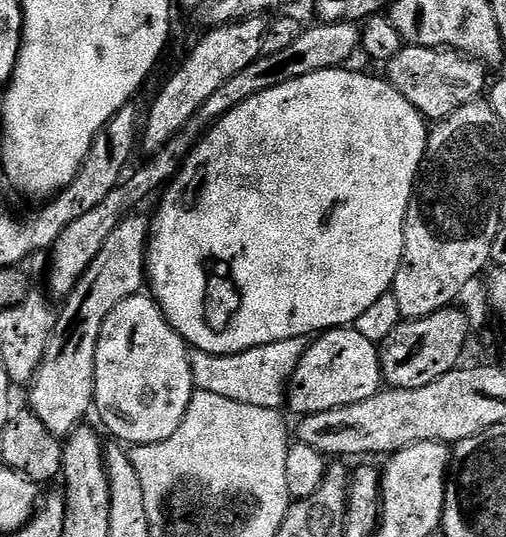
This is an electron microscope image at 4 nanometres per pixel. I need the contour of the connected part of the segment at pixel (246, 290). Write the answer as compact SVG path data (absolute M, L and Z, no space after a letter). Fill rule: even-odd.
M340 68L340 69L337 69L337 70L322 70L322 71L321 71L321 72L313 72L313 73L312 73L312 74L310 74L310 75L309 75L309 76L301 76L301 77L300 77L300 78L298 78L298 79L297 79L297 80L289 80L289 81L288 81L288 82L286 82L286 83L285 83L285 84L277 84L277 88L269 88L269 89L268 89L268 90L266 90L266 91L265 91L265 92L257 92L257 96L253 96L253 97L252 97L252 98L250 98L250 99L249 99L249 100L245 100L245 101L244 101L244 102L242 102L242 103L241 103L241 104L237 104L237 105L236 105L236 106L234 106L234 108L232 108L232 109L231 109L231 111L230 111L230 112L229 112L229 113L227 113L227 114L224 114L224 115L223 115L223 117L222 117L222 118L220 118L220 119L219 119L219 121L218 121L218 122L216 122L216 123L214 123L214 125L212 125L212 126L211 126L211 127L210 127L210 129L208 129L208 130L207 130L207 131L206 131L206 133L204 133L204 134L203 134L203 135L202 135L202 137L200 137L200 139L199 139L199 141L198 141L198 142L196 142L196 143L195 143L195 148L194 148L194 150L192 150L192 151L191 151L191 153L190 153L190 154L188 154L188 155L187 155L187 157L186 157L186 158L184 158L184 159L183 159L183 161L182 161L182 163L181 163L181 165L180 165L180 168L179 168L179 171L177 171L177 172L176 172L176 173L175 173L175 176L174 176L174 178L172 178L172 179L171 179L171 181L170 181L170 182L168 182L168 183L166 183L166 186L165 186L165 189L164 189L164 190L163 190L163 191L162 191L162 194L163 194L163 193L164 193L164 194L163 194L163 199L161 199L161 200L160 200L160 202L159 202L159 211L157 211L157 212L156 212L156 214L155 214L155 222L154 222L154 218L153 218L153 225L152 225L152 226L151 226L151 227L150 227L150 230L149 230L149 241L148 241L148 244L147 244L147 268L146 268L146 271L145 271L145 274L146 274L146 277L147 277L147 278L148 278L148 279L149 279L149 290L150 290L150 286L151 286L151 290L152 290L152 291L151 291L151 290L150 290L150 293L151 293L151 294L152 294L152 295L153 295L153 297L154 297L154 299L155 299L155 301L156 301L156 302L158 302L158 304L159 304L159 307L160 307L160 309L162 309L162 310L163 310L163 315L164 315L164 316L165 316L165 317L166 317L166 318L167 318L167 322L168 322L168 324L170 324L170 325L171 325L171 326L172 326L172 327L173 327L173 328L174 328L174 329L175 329L175 331L176 331L176 332L178 332L178 334L179 334L179 335L181 335L181 337L183 337L183 341L184 341L184 342L186 342L186 343L187 343L187 345L188 345L188 347L191 347L191 348L194 348L194 349L195 349L195 350L200 350L200 351L201 351L201 352L205 352L205 353L206 353L206 354L236 354L236 353L237 353L237 352L245 352L245 351L246 351L246 350L248 350L248 349L249 349L249 348L257 348L257 347L258 347L258 346L260 346L260 345L261 345L261 344L277 344L277 340L289 340L289 339L290 339L290 338L307 338L307 337L308 337L308 336L318 336L318 335L320 335L320 334L322 334L322 333L323 333L323 331L325 331L325 330L338 330L338 329L339 329L339 327L341 327L341 326L351 326L351 325L352 325L352 324L355 324L355 323L358 323L358 322L355 322L355 321L357 321L357 320L358 320L358 318L359 318L359 317L361 317L361 316L362 316L362 314L363 314L363 313L365 313L365 312L366 312L366 310L371 310L371 309L373 309L373 308L374 308L374 306L375 306L375 305L377 305L377 304L378 304L378 302L379 302L379 301L381 301L381 300L382 300L382 298L383 298L383 293L385 293L385 292L386 292L386 290L387 290L387 293L388 293L388 291L390 291L390 290L391 290L391 289L392 289L392 287L394 287L394 284L395 284L395 277L396 277L396 276L397 276L397 268L398 268L398 267L399 267L399 265L400 265L400 264L401 264L401 256L402 256L402 255L403 255L403 229L404 229L404 228L405 228L405 216L406 216L406 215L407 215L407 209L408 209L408 208L409 208L409 204L410 204L410 203L411 203L411 196L412 196L412 193L413 193L413 191L414 191L414 189L415 189L415 184L416 184L416 181L417 181L417 179L418 179L418 177L419 177L419 175L420 175L420 173L421 173L421 167L422 167L422 164L423 164L423 159L424 159L424 158L426 158L426 157L427 157L427 136L428 136L428 133L429 133L429 126L428 126L428 123L427 123L427 122L426 122L426 121L425 121L425 119L424 119L424 117L423 117L423 115L422 115L422 114L420 114L420 112L419 112L419 110L418 110L418 109L417 109L417 108L413 108L413 104L409 104L409 100L405 100L405 96L401 96L401 92L397 92L397 88L393 88L393 87L392 87L392 86L391 86L391 83L390 83L390 82L388 82L388 81L387 81L387 79L386 79L386 77L383 77L383 76L379 76L379 78L370 78L370 76L369 76L369 75L367 75L367 74L354 74L354 72L353 72L353 71L351 71L351 68Z

